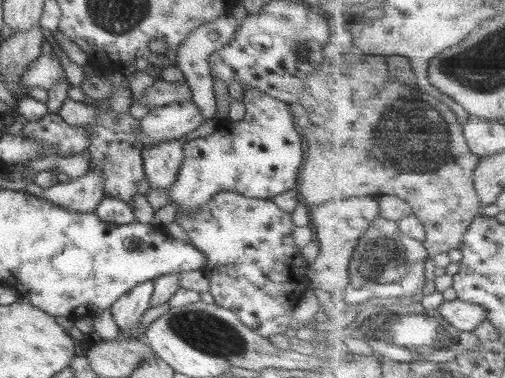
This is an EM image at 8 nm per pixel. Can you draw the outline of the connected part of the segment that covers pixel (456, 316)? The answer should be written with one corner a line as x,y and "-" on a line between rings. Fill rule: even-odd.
459,297
455,300
446,300
439,311
454,327
466,331
475,331
481,323
489,319
489,311
485,307

